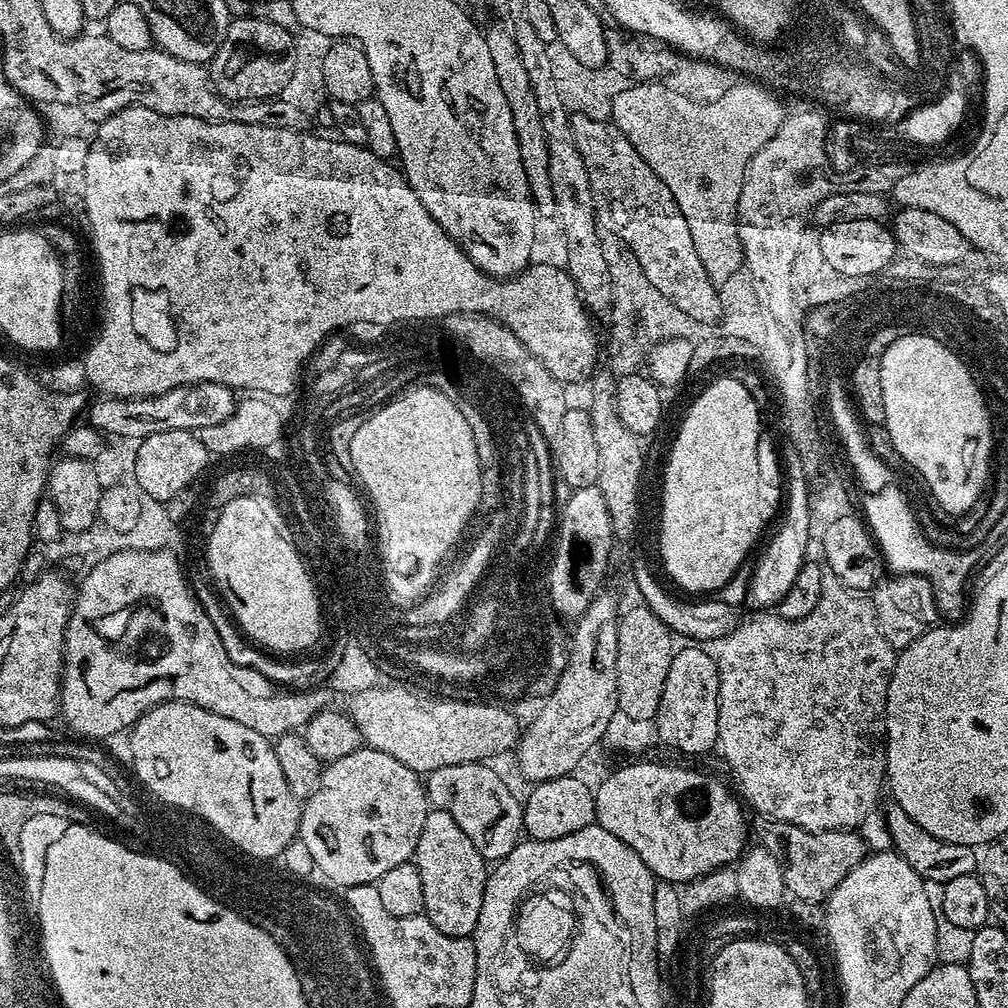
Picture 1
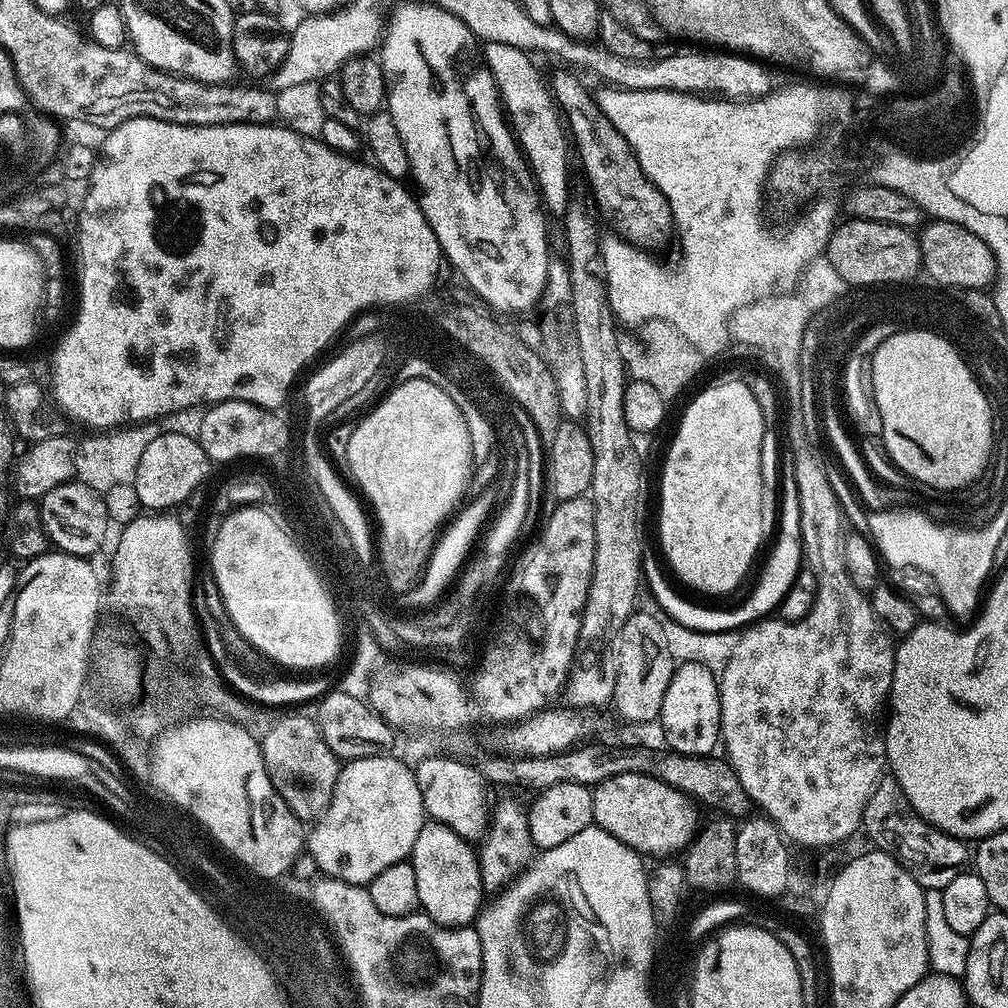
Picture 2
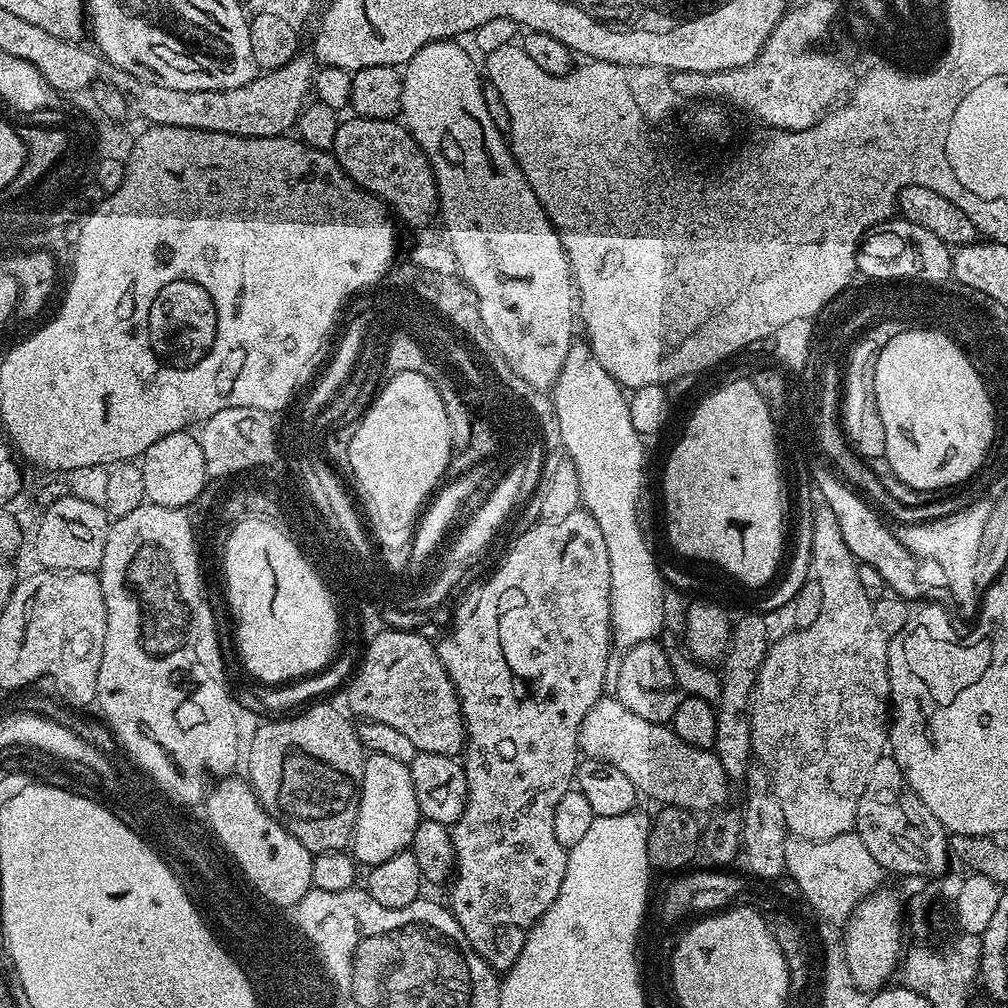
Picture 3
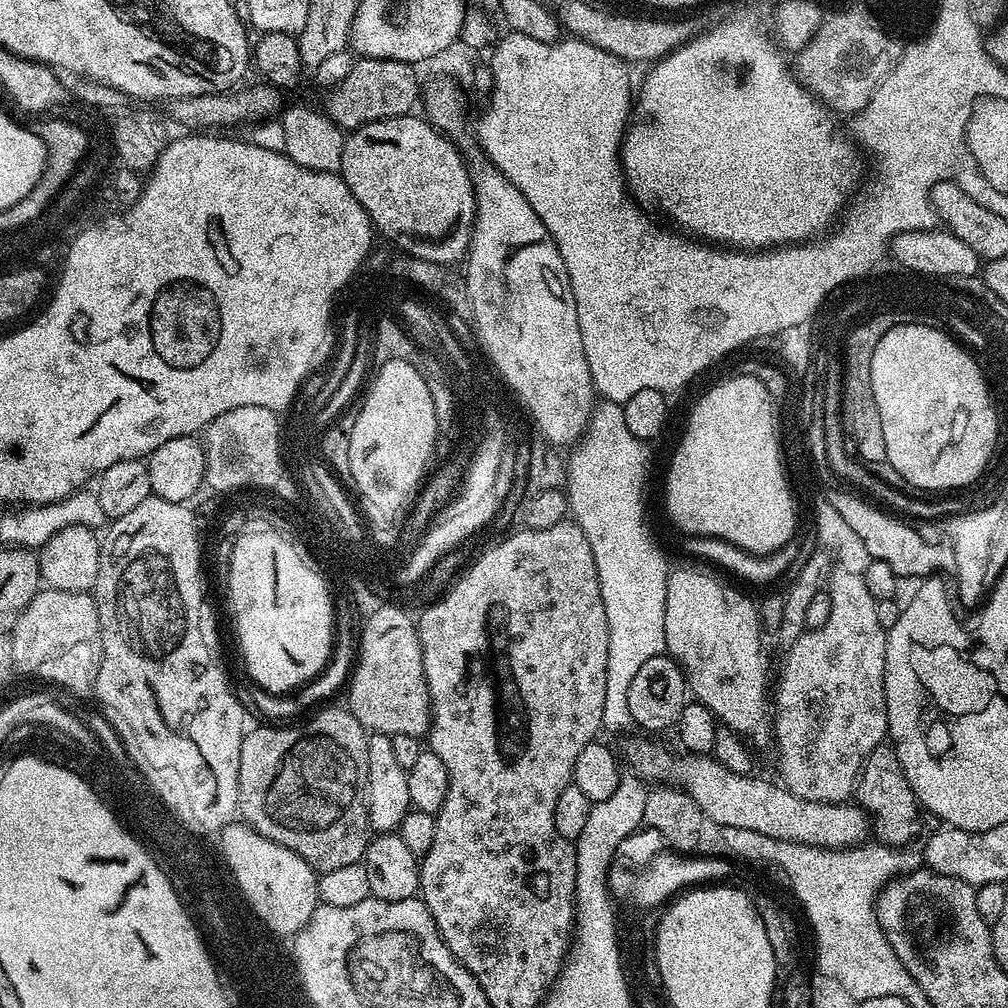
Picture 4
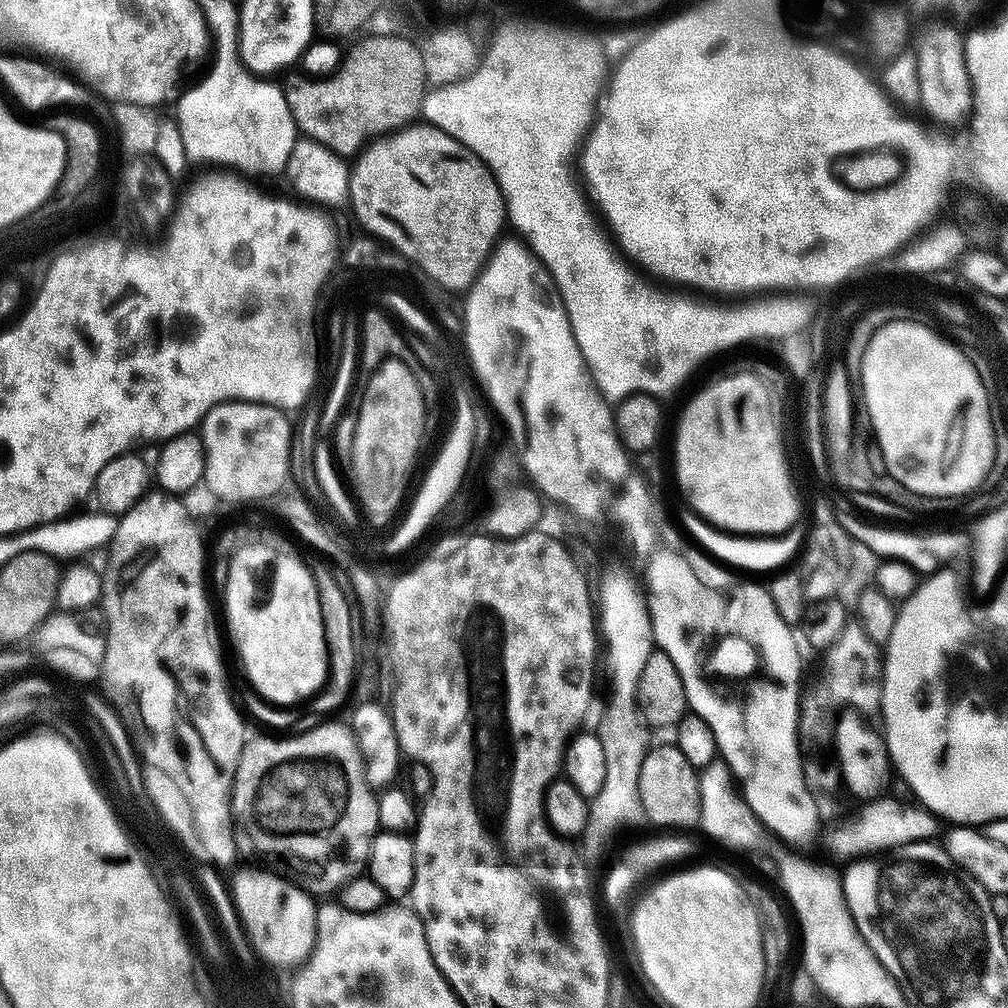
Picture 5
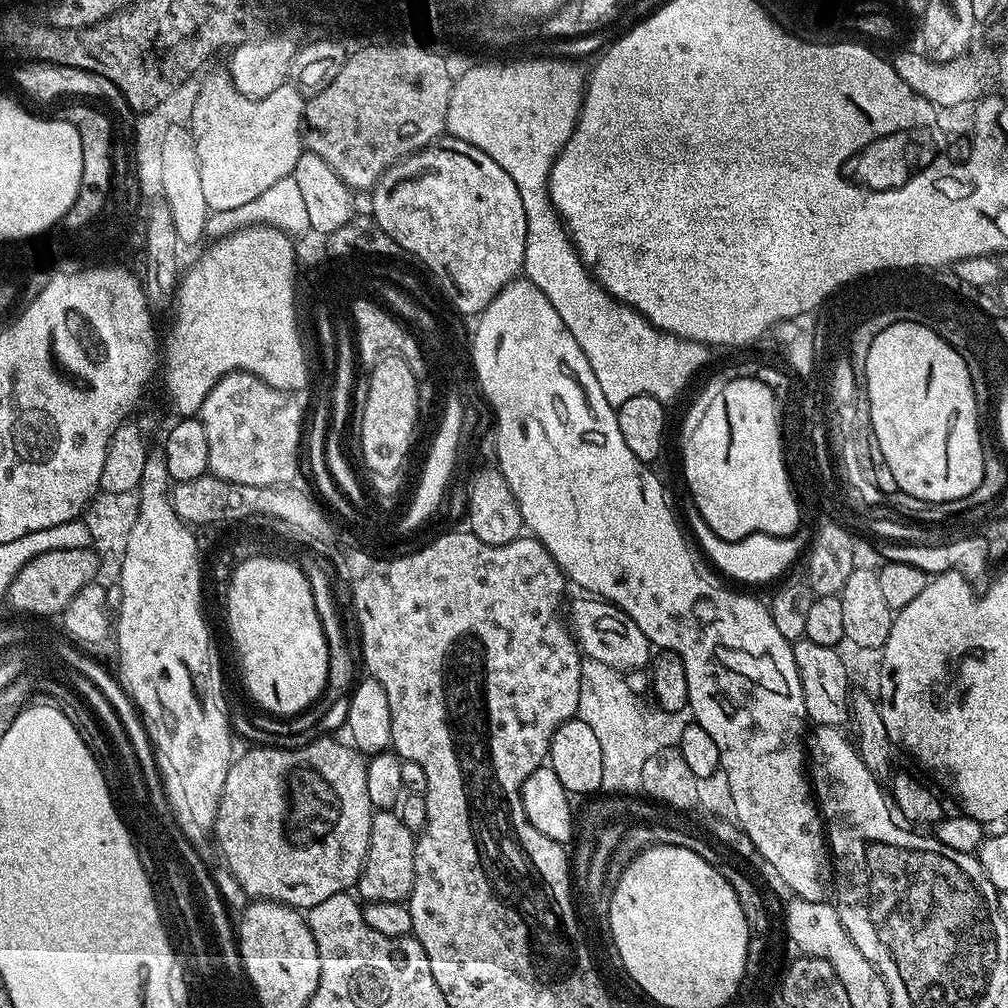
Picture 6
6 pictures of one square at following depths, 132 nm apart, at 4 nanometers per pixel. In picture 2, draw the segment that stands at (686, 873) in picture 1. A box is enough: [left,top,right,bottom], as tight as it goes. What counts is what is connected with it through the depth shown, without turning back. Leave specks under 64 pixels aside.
[592,772,698,858]

